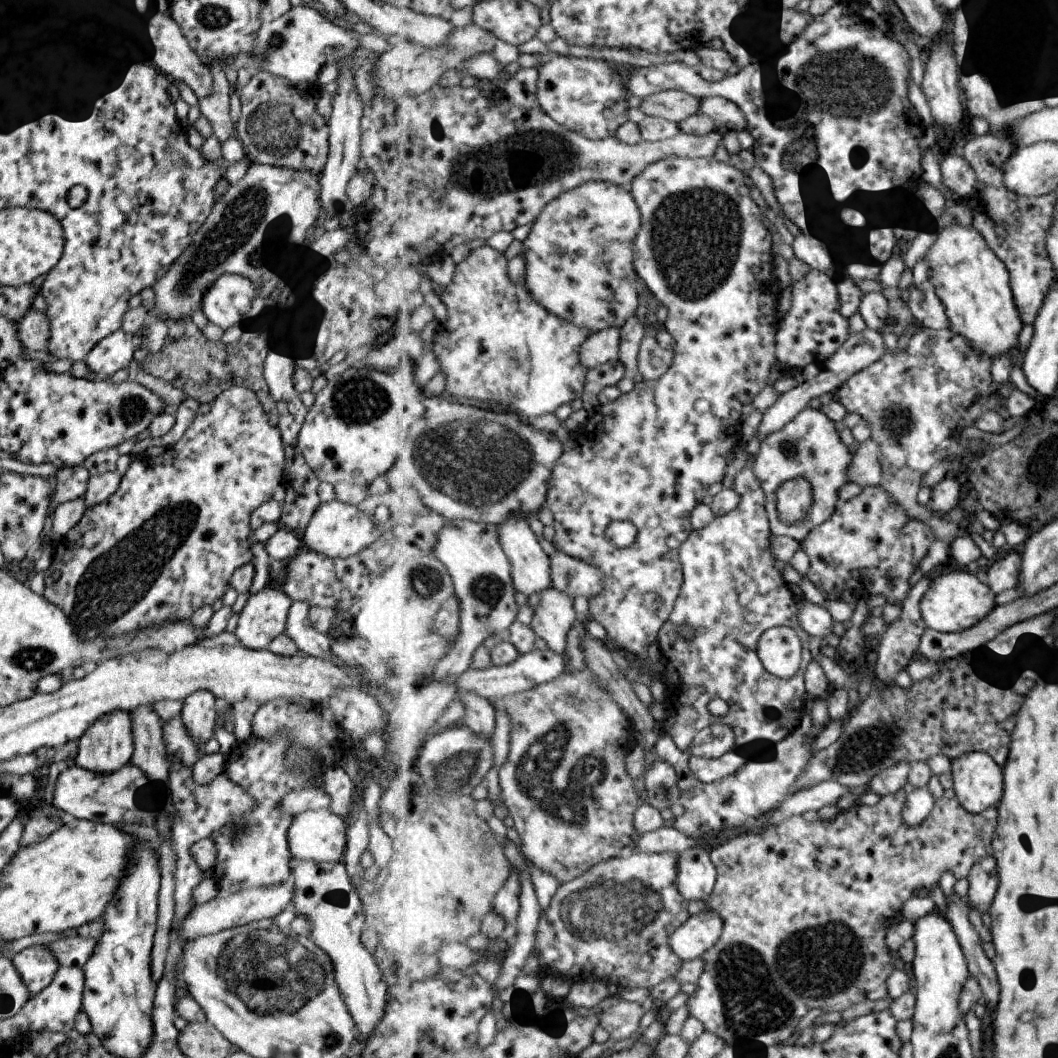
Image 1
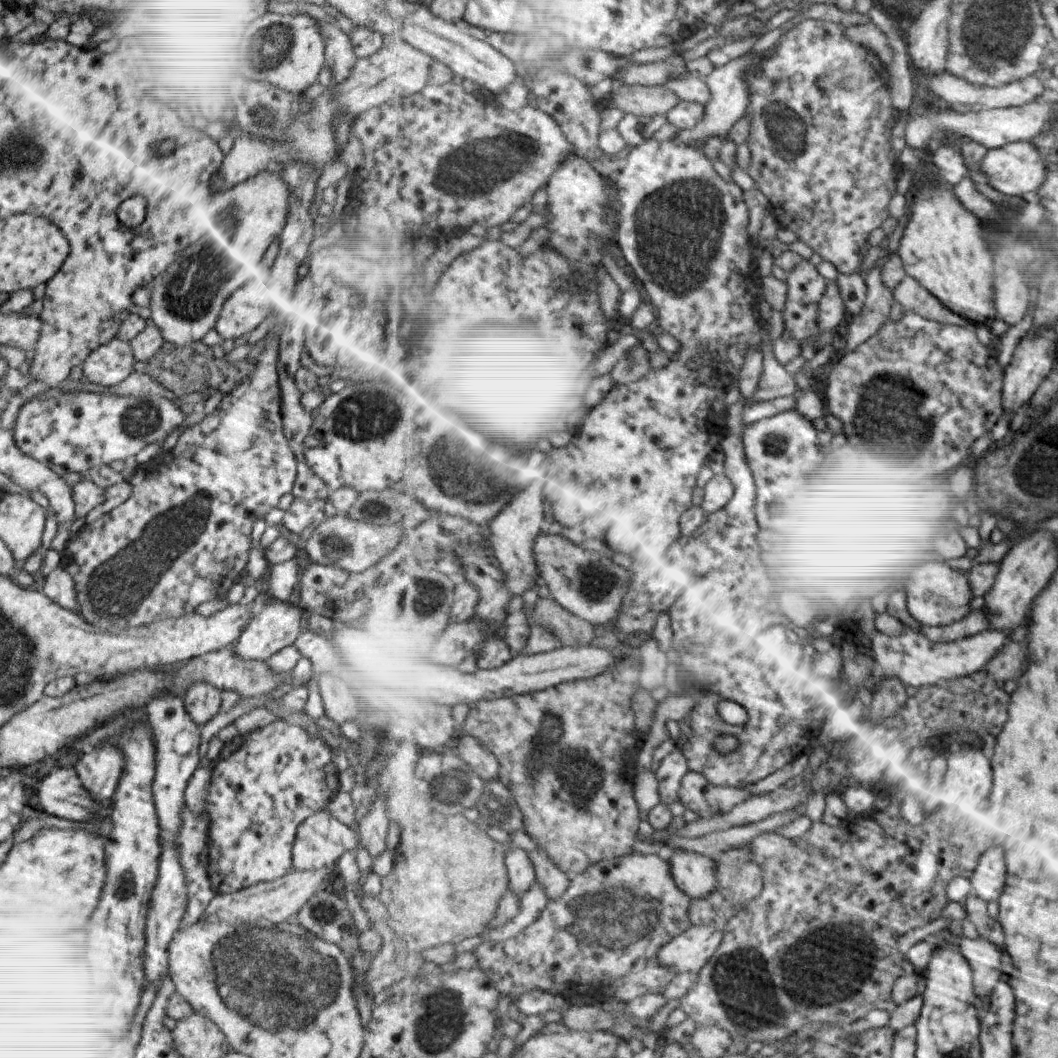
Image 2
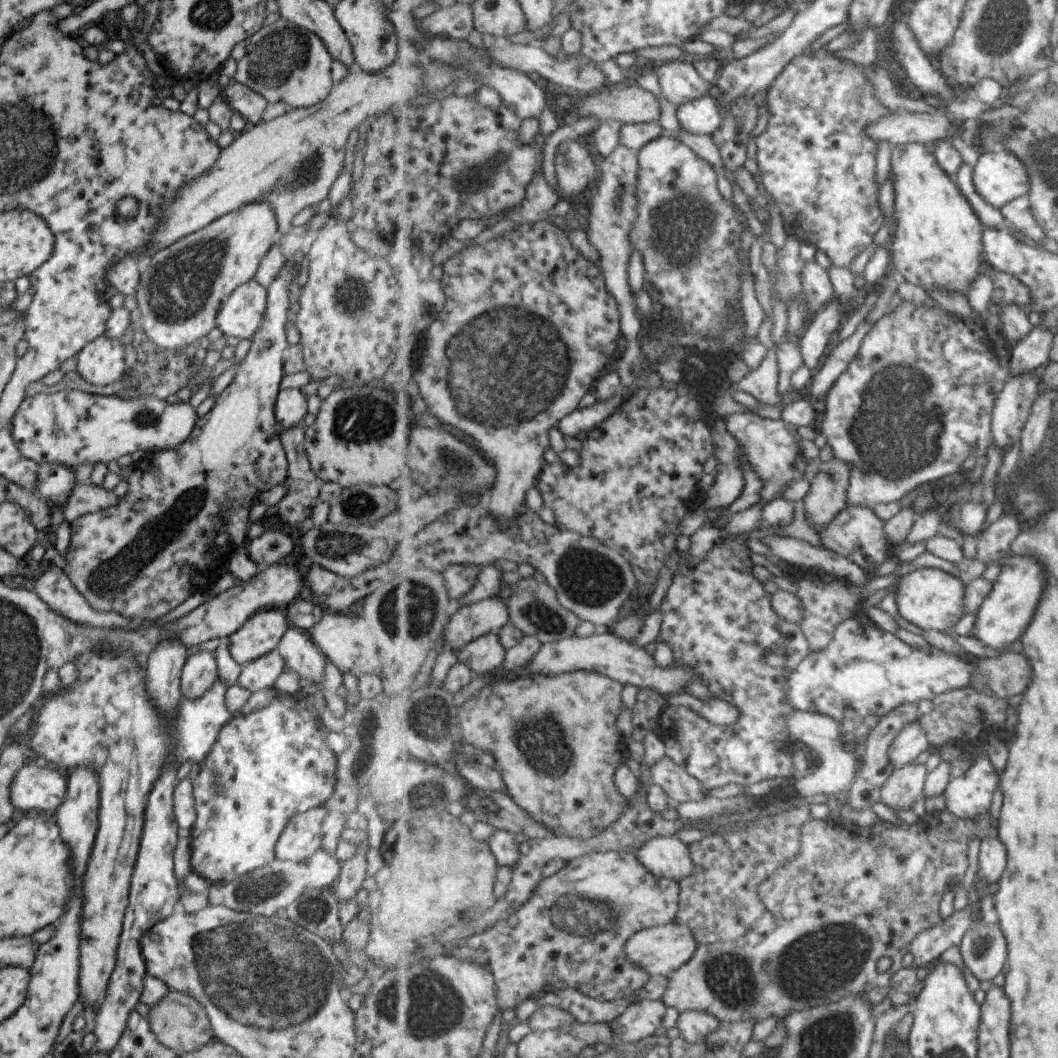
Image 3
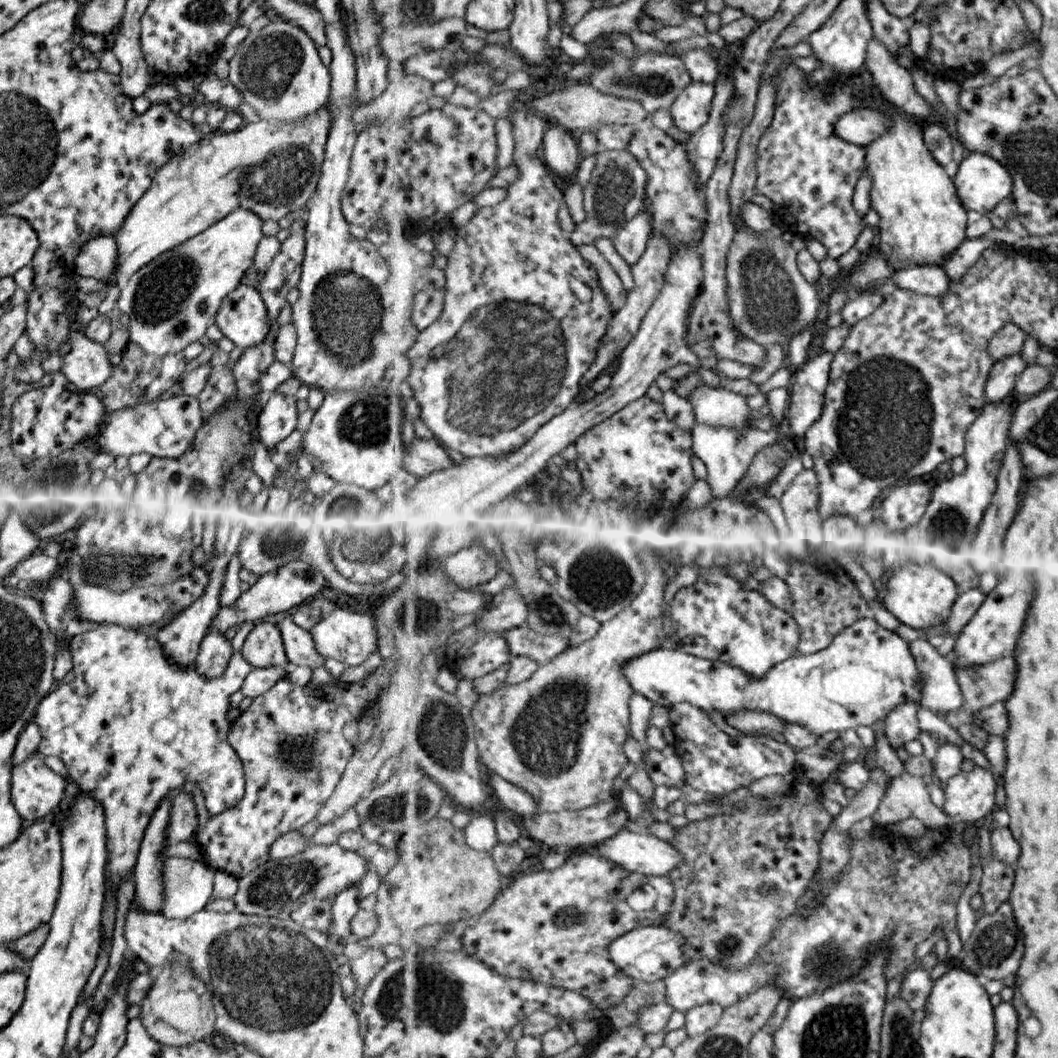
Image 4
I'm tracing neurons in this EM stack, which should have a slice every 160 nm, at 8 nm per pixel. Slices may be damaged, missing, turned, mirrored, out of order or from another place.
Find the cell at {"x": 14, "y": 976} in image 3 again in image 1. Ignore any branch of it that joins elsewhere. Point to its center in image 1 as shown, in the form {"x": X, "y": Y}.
{"x": 36, "y": 965}

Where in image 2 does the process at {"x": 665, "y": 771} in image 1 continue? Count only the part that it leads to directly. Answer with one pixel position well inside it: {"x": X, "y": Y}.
{"x": 673, "y": 770}

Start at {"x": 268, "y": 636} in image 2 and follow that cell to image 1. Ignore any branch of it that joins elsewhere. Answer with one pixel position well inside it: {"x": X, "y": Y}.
{"x": 263, "y": 616}

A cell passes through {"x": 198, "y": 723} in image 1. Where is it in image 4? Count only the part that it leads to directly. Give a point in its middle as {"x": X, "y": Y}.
{"x": 214, "y": 653}

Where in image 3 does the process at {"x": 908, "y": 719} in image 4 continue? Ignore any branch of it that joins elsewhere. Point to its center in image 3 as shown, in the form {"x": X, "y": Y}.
{"x": 913, "y": 741}

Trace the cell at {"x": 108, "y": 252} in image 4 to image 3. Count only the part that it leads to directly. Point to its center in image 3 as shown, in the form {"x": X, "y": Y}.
{"x": 123, "y": 277}

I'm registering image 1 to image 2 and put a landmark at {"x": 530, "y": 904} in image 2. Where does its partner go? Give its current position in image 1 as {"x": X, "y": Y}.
{"x": 523, "y": 899}

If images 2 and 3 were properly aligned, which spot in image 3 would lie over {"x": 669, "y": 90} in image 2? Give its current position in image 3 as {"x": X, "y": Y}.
{"x": 676, "y": 95}

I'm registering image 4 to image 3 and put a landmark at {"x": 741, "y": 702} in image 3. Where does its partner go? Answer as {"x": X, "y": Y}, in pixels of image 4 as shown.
{"x": 749, "y": 703}

